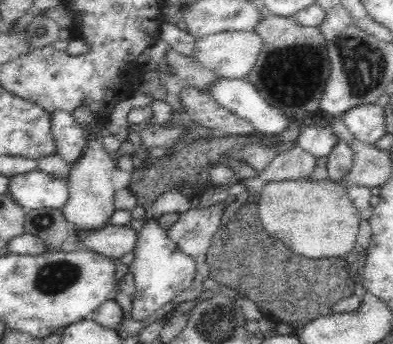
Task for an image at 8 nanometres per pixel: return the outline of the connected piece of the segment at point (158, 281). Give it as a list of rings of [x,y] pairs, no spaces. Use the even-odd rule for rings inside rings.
[[[155,219],[149,220],[138,232],[135,245],[135,259],[129,265],[133,275],[135,294],[129,308],[131,320],[147,320],[163,305],[171,303],[181,292],[189,289],[196,275],[196,262],[175,244]]]

